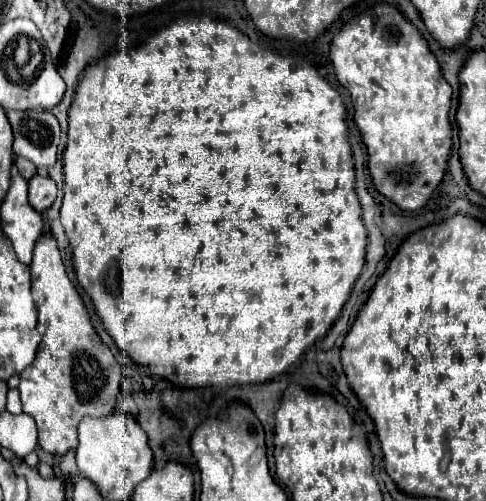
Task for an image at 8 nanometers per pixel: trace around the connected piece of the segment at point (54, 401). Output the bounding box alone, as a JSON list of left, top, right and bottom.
[18,234,124,456]

